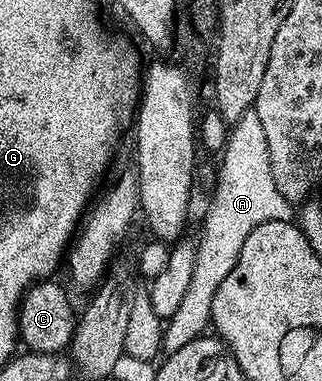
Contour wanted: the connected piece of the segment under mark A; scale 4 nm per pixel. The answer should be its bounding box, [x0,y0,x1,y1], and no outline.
[162,109,296,353]

